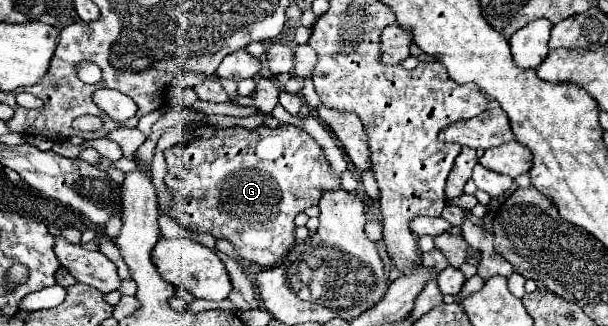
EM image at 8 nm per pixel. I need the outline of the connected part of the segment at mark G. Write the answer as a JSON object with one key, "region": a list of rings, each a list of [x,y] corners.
{"region":[[[262,125],[248,131],[244,127],[218,129],[210,139],[192,139],[184,145],[164,151],[168,173],[164,183],[172,195],[172,203],[164,209],[180,227],[196,233],[210,233],[228,239],[236,253],[260,267],[274,267],[294,245],[294,217],[316,205],[322,189],[338,189],[340,175],[334,175],[320,145],[294,125],[274,129]]]}

